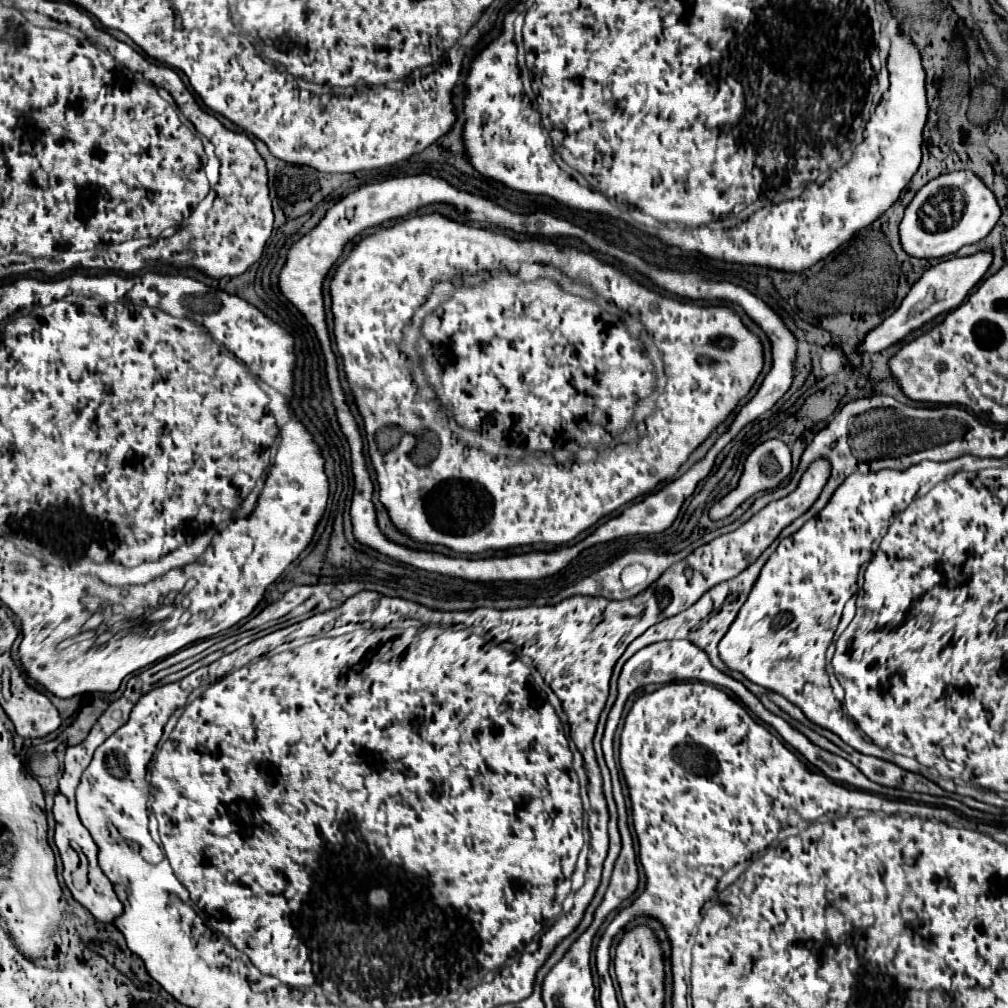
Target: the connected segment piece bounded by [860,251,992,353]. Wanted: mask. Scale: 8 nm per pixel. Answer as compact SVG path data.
M980 251L976 255L970 257L952 257L948 261L940 261L938 265L934 265L932 269L928 269L910 289L910 293L906 295L906 299L902 301L902 305L898 307L896 313L892 313L890 317L884 319L882 325L878 325L876 329L872 329L864 343L860 345L862 353L876 353L882 351L898 341L902 341L908 333L920 329L924 323L932 321L934 317L938 317L940 313L948 313L952 309L956 309L966 295L970 293L970 289L984 277L984 273L988 271L992 263L992 255L988 251Z

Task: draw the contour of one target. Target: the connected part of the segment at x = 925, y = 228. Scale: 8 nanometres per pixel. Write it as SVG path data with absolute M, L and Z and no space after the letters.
M954 171L948 175L940 175L938 179L932 179L928 185L924 185L912 199L912 203L906 207L904 211L904 219L900 221L900 245L902 249L916 259L940 259L940 257L948 257L958 253L960 247L964 245L972 245L978 243L980 239L984 239L994 225L1000 219L1000 205L994 197L992 191L988 191L988 187L972 173L972 171Z

